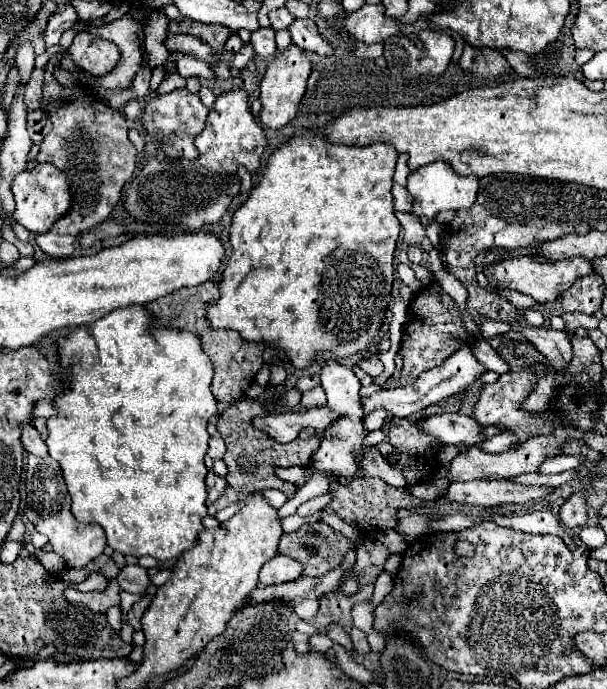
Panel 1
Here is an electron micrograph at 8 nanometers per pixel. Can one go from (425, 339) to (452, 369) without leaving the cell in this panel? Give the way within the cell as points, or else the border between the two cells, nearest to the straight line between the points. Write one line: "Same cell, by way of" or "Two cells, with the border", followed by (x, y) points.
Two cells, with the border (389, 389), (412, 384), (417, 380), (419, 374), (437, 366), (442, 366), (449, 356), (455, 355), (455, 352), (464, 345), (472, 345)

